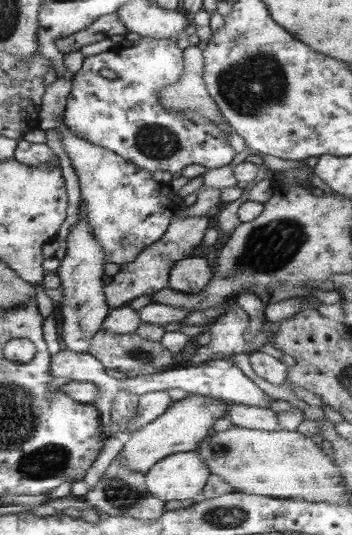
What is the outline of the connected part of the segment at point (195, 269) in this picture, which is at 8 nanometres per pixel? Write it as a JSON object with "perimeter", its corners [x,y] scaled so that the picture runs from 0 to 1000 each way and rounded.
{"perimeter":[[[563,471],[557,479],[503,488],[480,516],[486,536],[537,550],[577,546],[608,516],[582,475]]]}

